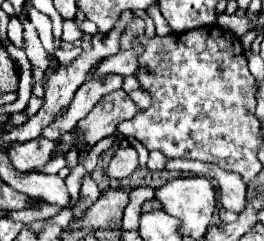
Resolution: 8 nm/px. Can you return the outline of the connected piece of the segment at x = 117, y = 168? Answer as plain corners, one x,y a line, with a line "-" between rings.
128,145
128,147
118,147
116,149
106,173
110,177
122,179
122,177
128,177
136,167
138,167
138,151
136,151
136,147

